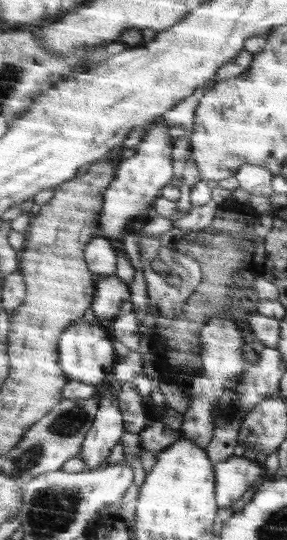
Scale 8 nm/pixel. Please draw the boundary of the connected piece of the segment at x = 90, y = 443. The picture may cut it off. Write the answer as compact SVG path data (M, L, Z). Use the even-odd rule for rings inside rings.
M111 385L109 386L110 388L103 392L103 397L98 404L97 417L90 431L87 432L86 439L82 443L82 451L79 453L85 469L100 467L126 432L121 407L117 397L110 396Z

